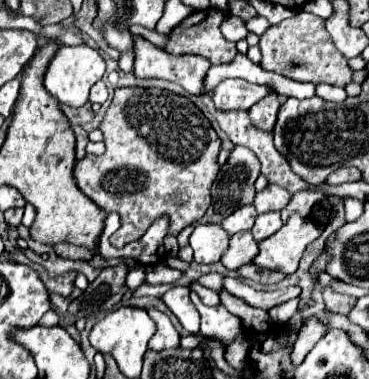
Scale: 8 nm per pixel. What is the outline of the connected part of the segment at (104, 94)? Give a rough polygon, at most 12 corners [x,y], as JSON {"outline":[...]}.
{"outline":[[104,81],[90,89],[90,103],[104,103],[108,89]]}

